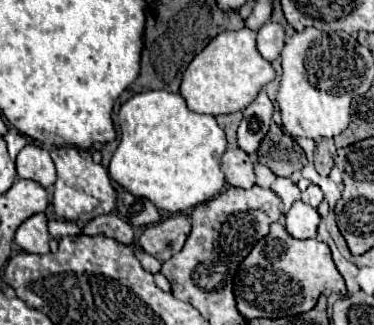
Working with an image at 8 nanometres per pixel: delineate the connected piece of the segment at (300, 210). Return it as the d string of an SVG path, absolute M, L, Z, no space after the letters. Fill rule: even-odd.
M300 200L294 202L286 214L286 230L290 236L294 236L298 240L316 238L318 222L320 222L320 214L312 206L308 206Z

